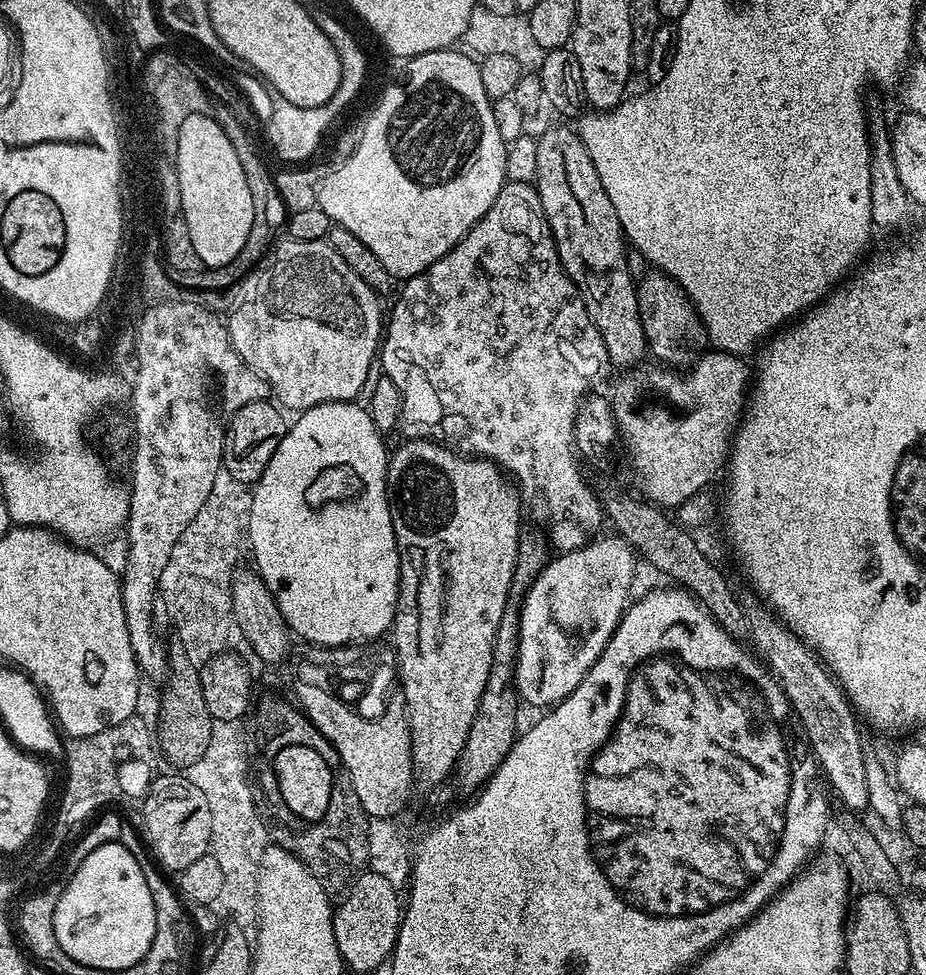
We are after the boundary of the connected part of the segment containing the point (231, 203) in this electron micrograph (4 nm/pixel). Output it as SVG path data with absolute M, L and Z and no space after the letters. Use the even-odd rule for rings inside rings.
M191 113L181 124L177 134L177 174L178 184L181 186L181 197L184 200L185 212L188 214L189 227L192 238L200 256L218 268L225 268L228 258L237 248L246 245L249 237L253 217L256 215L255 206L251 198L251 191L246 186L246 174L242 174L242 162L238 162L238 154L226 138L226 130L218 126L215 115Z

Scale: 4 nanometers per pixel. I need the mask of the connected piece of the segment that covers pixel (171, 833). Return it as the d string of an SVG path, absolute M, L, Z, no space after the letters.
M157 775L142 797L144 828L142 836L157 865L165 873L179 874L197 858L209 855L211 816L203 787L184 776Z

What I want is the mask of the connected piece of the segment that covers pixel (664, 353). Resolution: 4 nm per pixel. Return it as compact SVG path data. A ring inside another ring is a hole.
M652 270L639 282L636 296L642 330L645 331L648 343L647 351L652 356L656 355L661 365L671 366L676 370L695 364L704 355L710 341L695 306L688 301L688 295L678 286L678 282L659 270Z

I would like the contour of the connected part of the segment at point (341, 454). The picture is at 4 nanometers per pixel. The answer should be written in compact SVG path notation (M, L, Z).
M343 400L342 402L326 402L322 406L314 406L310 410L299 413L296 421L287 425L282 442L278 442L278 450L274 450L274 458L266 466L262 478L257 480L251 489L253 505L250 506L250 522L246 533L246 544L252 547L252 556L256 559L255 571L264 579L264 585L270 590L282 618L289 629L312 646L322 648L339 648L346 644L376 640L387 633L396 616L396 603L400 593L400 555L394 538L394 522L388 505L388 457L389 449L384 449L385 437L374 426L367 407L359 403Z

